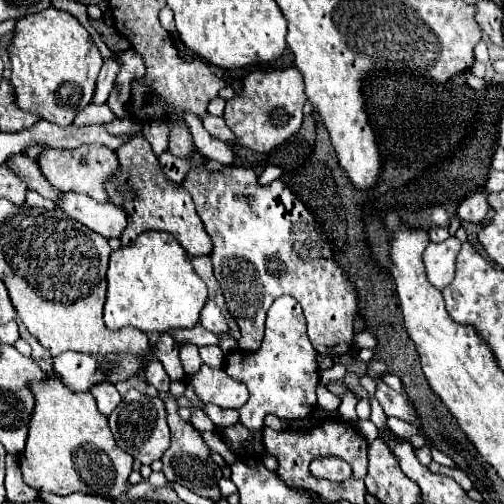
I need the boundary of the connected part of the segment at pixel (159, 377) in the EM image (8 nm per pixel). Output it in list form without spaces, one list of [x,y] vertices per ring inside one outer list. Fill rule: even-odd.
[[[151,361],[145,369],[145,377],[147,377],[147,383],[153,385],[157,391],[169,391],[169,385],[171,385],[171,379],[167,375],[167,371],[163,369],[163,365],[159,361]]]

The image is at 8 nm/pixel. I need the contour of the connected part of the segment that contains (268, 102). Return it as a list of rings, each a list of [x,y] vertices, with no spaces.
[[[297,67],[271,69],[271,71],[251,71],[243,81],[243,93],[229,99],[225,105],[225,123],[237,135],[239,143],[247,149],[269,153],[273,147],[287,141],[301,127],[303,119],[303,75]]]

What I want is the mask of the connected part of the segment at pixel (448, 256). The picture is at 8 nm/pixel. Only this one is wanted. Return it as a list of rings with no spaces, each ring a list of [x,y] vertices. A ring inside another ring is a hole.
[[[449,237],[443,243],[431,243],[425,249],[423,263],[427,269],[427,277],[437,289],[445,289],[455,277],[455,257],[459,249],[461,243],[457,237]]]

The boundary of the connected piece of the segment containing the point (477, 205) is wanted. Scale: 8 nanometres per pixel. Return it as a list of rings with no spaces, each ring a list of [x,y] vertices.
[[[473,193],[469,195],[467,199],[461,201],[459,209],[457,209],[457,217],[461,221],[471,221],[471,223],[479,223],[489,211],[489,205],[487,205],[487,195],[485,193]]]

